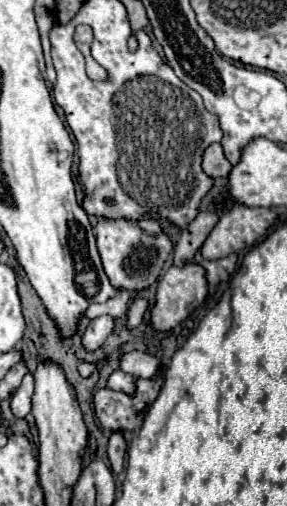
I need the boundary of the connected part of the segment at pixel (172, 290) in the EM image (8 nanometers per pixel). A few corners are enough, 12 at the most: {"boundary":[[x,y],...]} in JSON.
{"boundary":[[170,266],[160,278],[152,326],[172,330],[208,294],[206,270]]}

